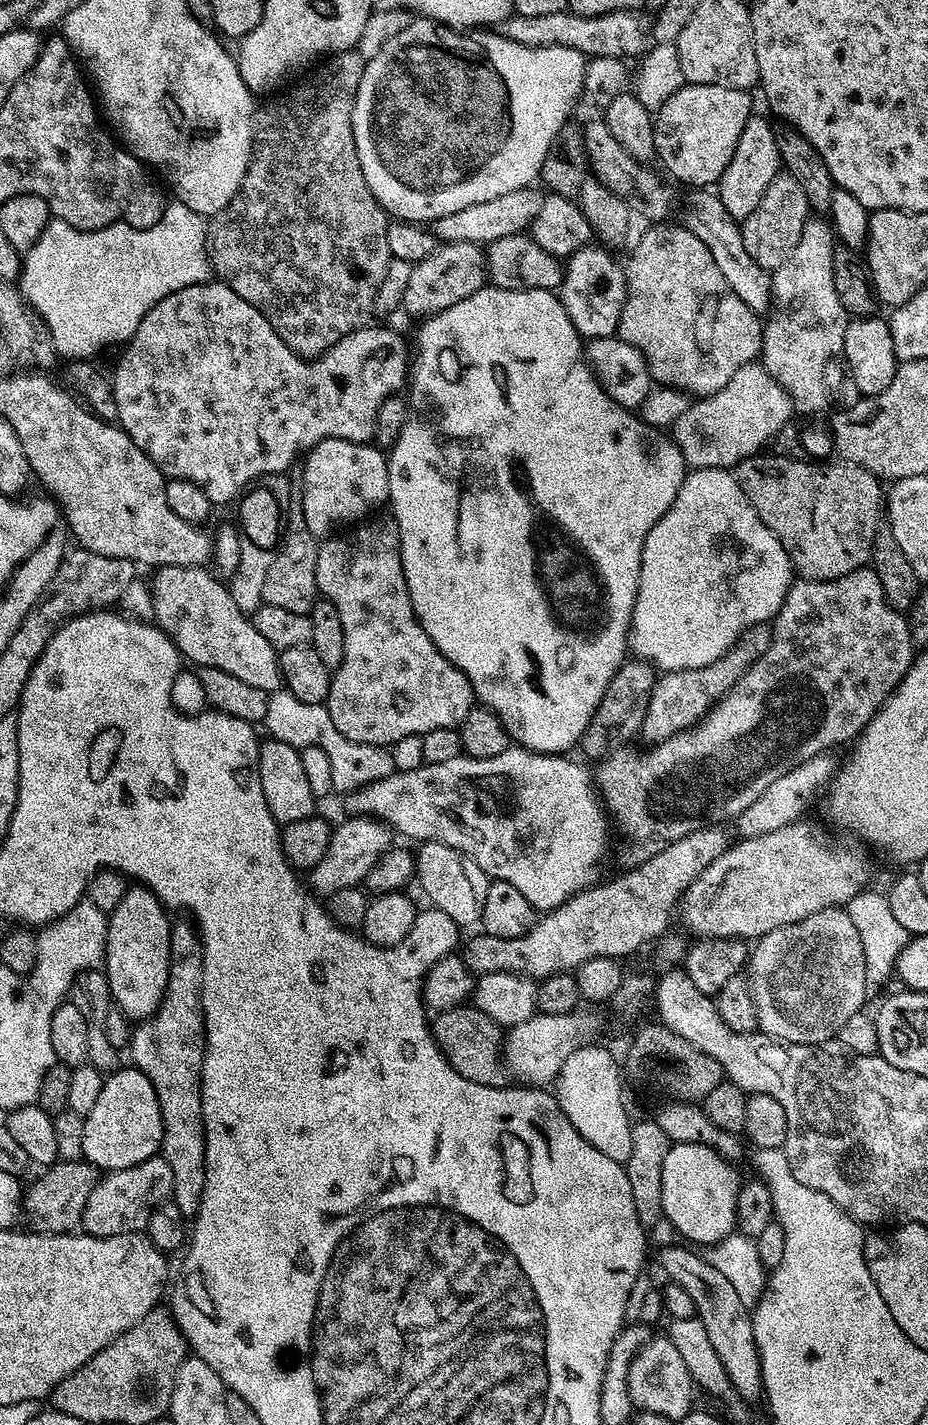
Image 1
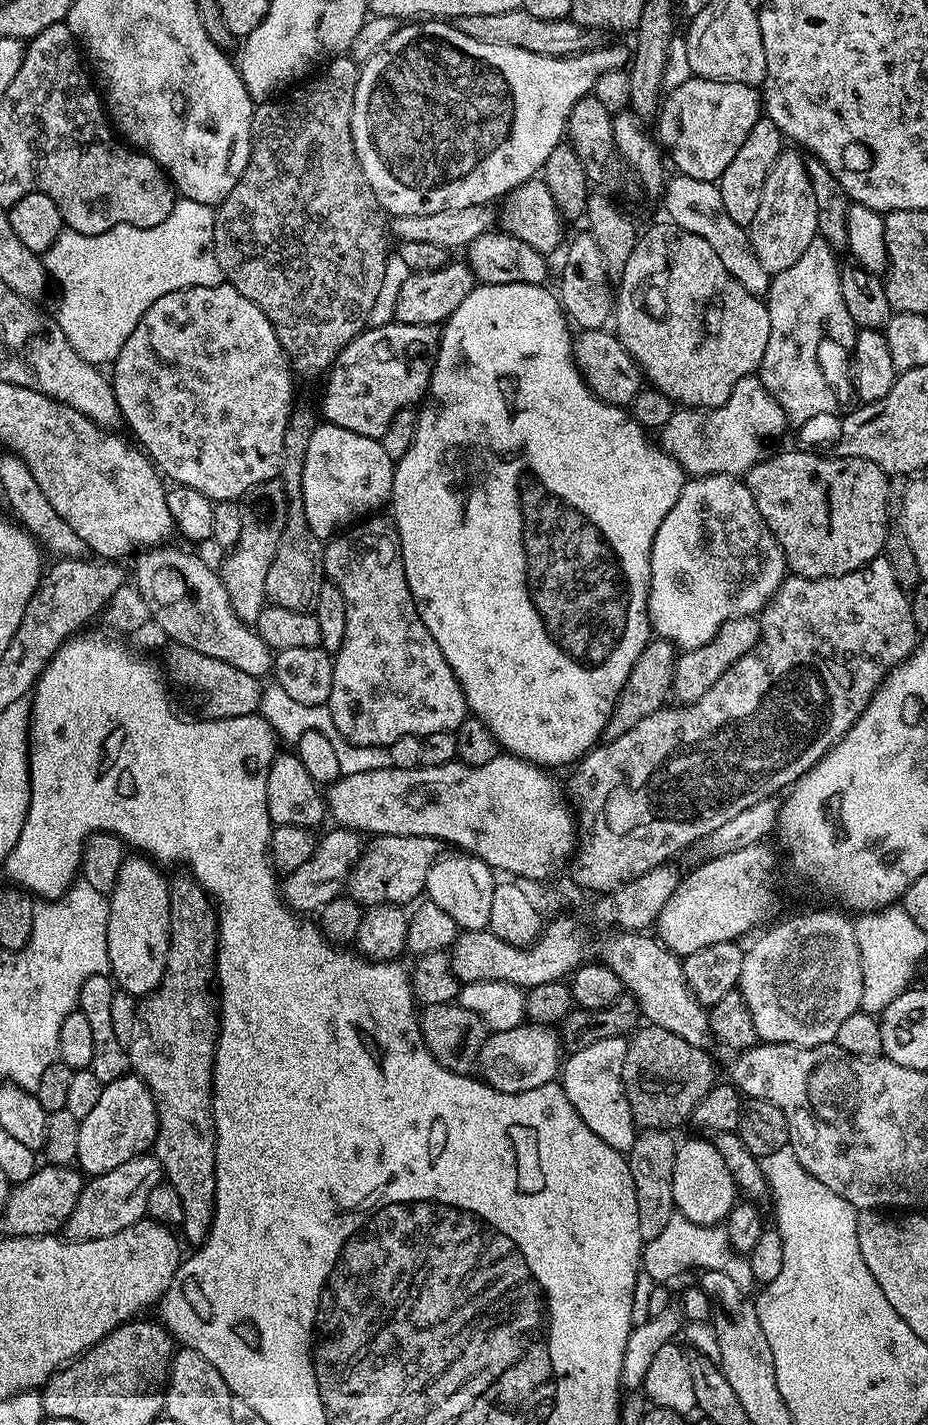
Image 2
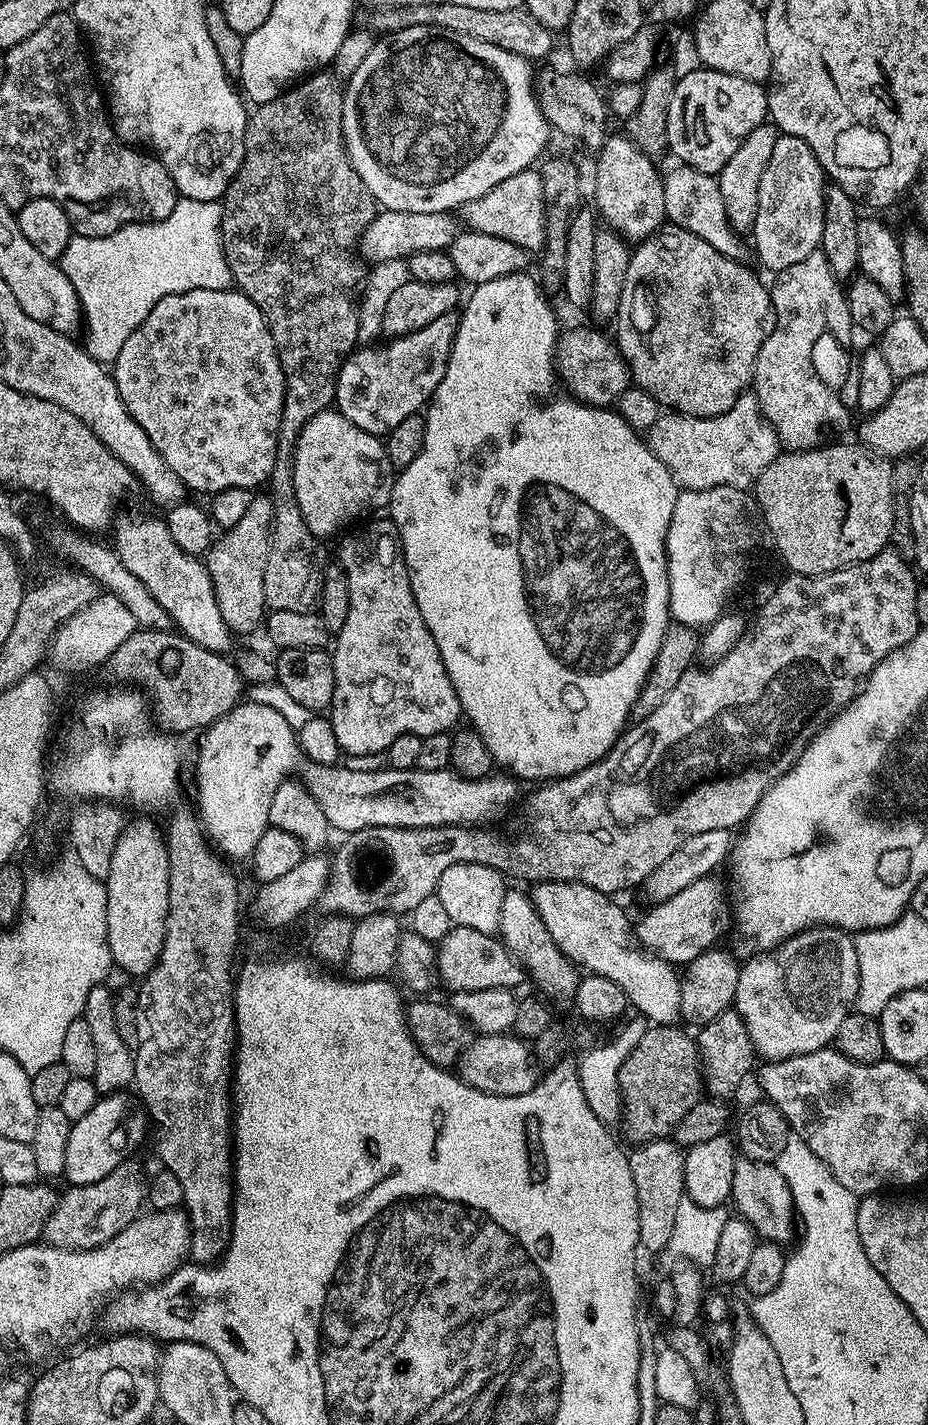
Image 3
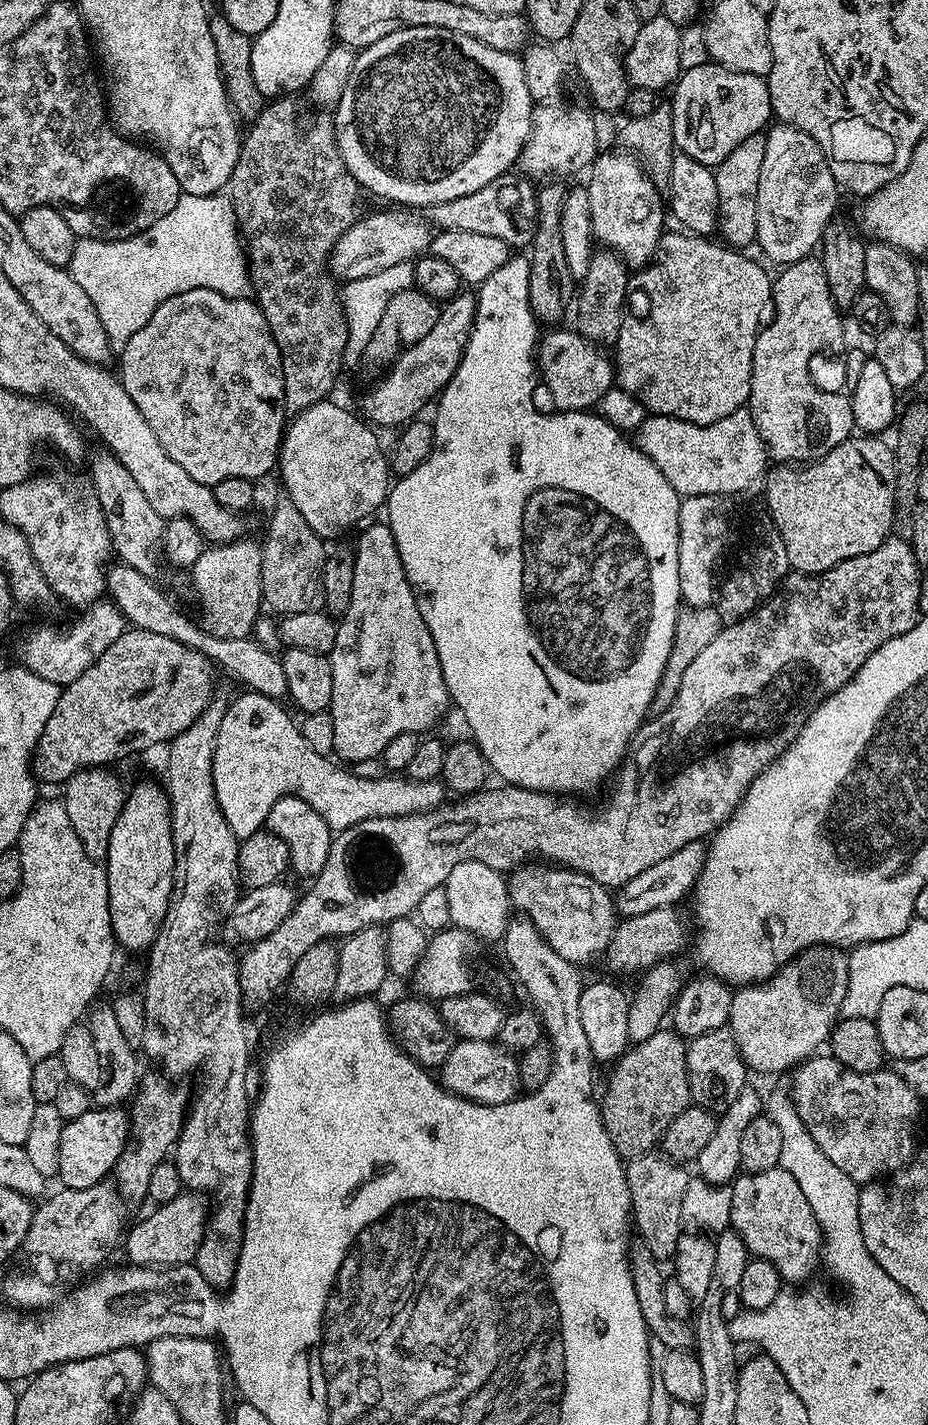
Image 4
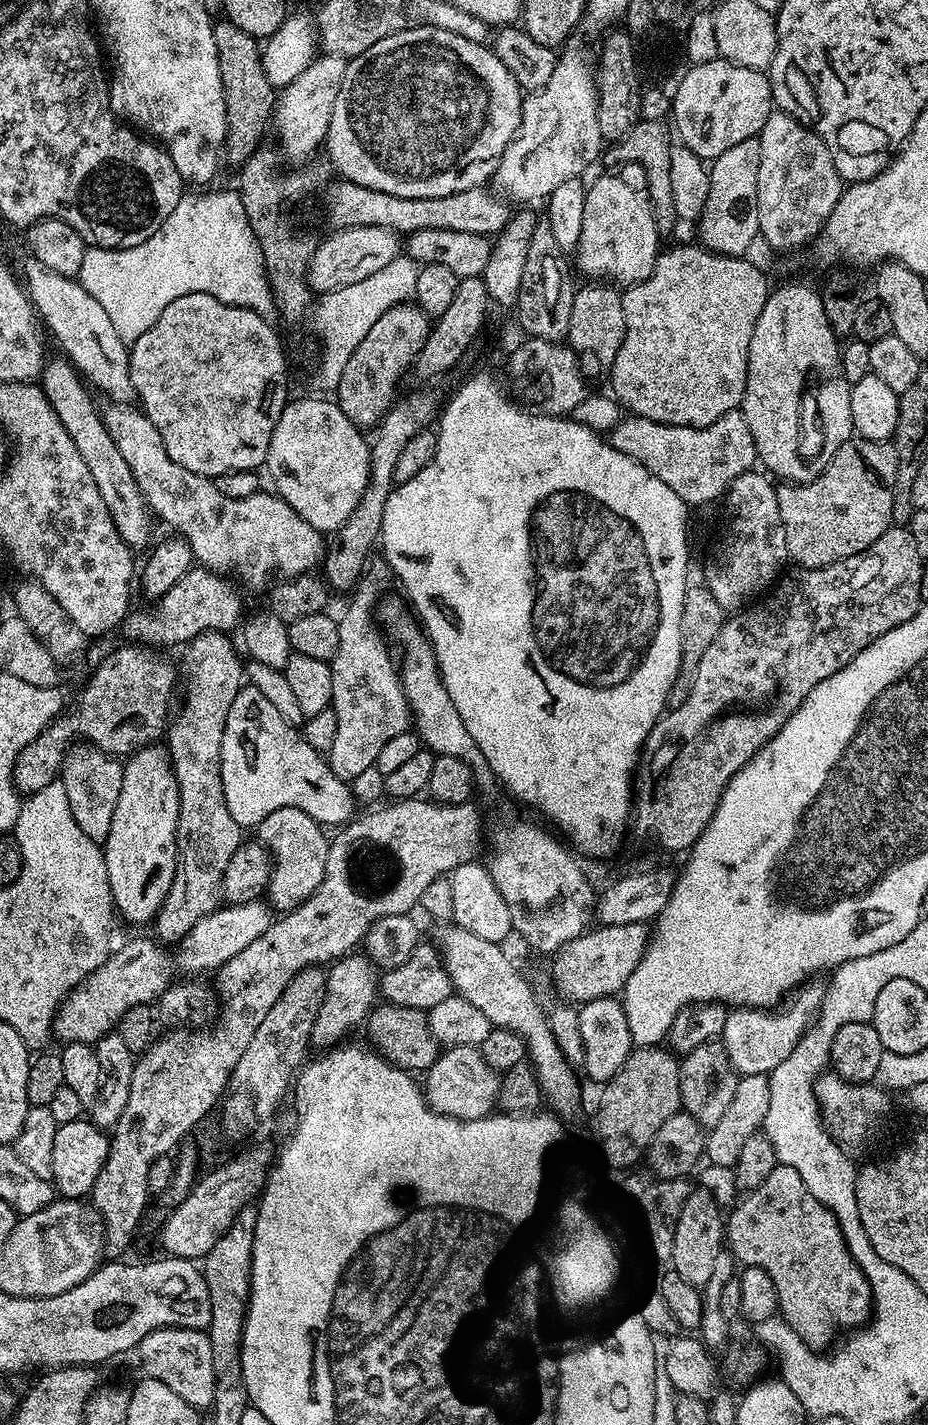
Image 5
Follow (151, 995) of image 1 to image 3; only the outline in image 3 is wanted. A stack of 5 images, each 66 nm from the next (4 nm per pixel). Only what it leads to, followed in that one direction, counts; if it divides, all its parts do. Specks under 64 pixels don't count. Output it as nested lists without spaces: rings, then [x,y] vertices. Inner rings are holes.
[[[155,819],[136,820],[125,823],[122,834],[118,838],[118,846],[114,846],[114,859],[110,862],[110,874],[106,881],[106,934],[110,942],[110,954],[112,955],[113,965],[117,969],[121,968],[124,972],[129,972],[135,978],[143,978],[148,975],[149,970],[156,965],[162,954],[162,942],[166,938],[166,918],[168,917],[168,907],[170,906],[170,862],[168,861],[168,846],[165,833],[162,828],[155,824]]]

